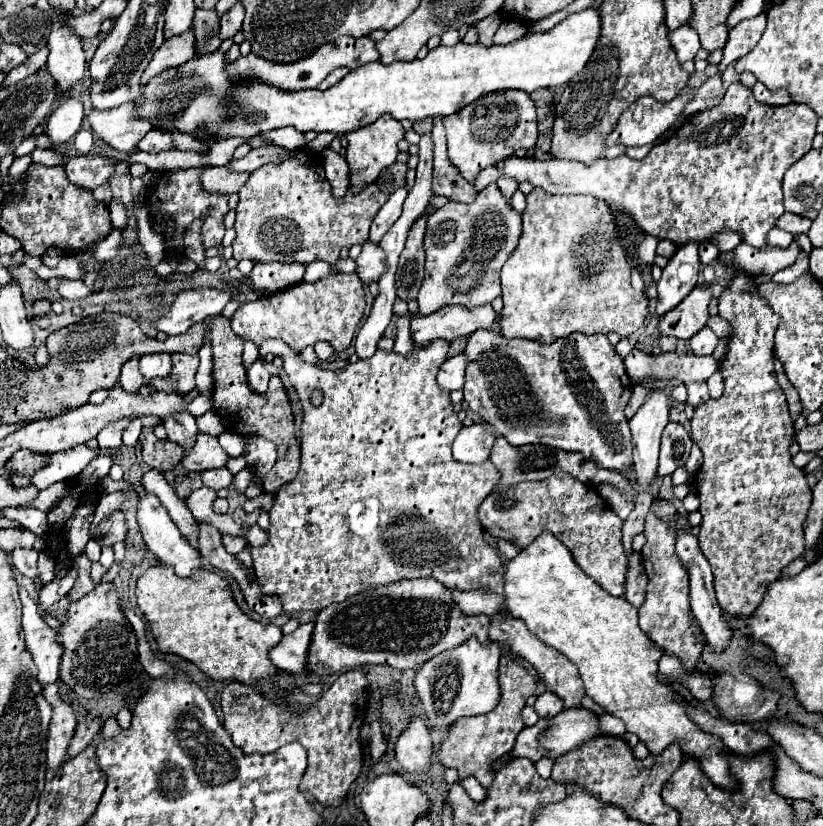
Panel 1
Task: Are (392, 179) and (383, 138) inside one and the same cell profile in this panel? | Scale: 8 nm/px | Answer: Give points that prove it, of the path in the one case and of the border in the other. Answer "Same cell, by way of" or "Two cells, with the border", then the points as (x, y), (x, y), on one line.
Two cells, with the border (375, 183), (379, 174), (385, 168), (395, 163), (399, 152)

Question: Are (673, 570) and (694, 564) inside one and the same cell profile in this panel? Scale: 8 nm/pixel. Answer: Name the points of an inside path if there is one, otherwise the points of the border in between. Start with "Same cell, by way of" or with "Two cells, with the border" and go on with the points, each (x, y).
Two cells, with the border (691, 532), (677, 530), (675, 552), (683, 566), (685, 566), (687, 574), (689, 574), (688, 597), (691, 612), (704, 632), (706, 641)

